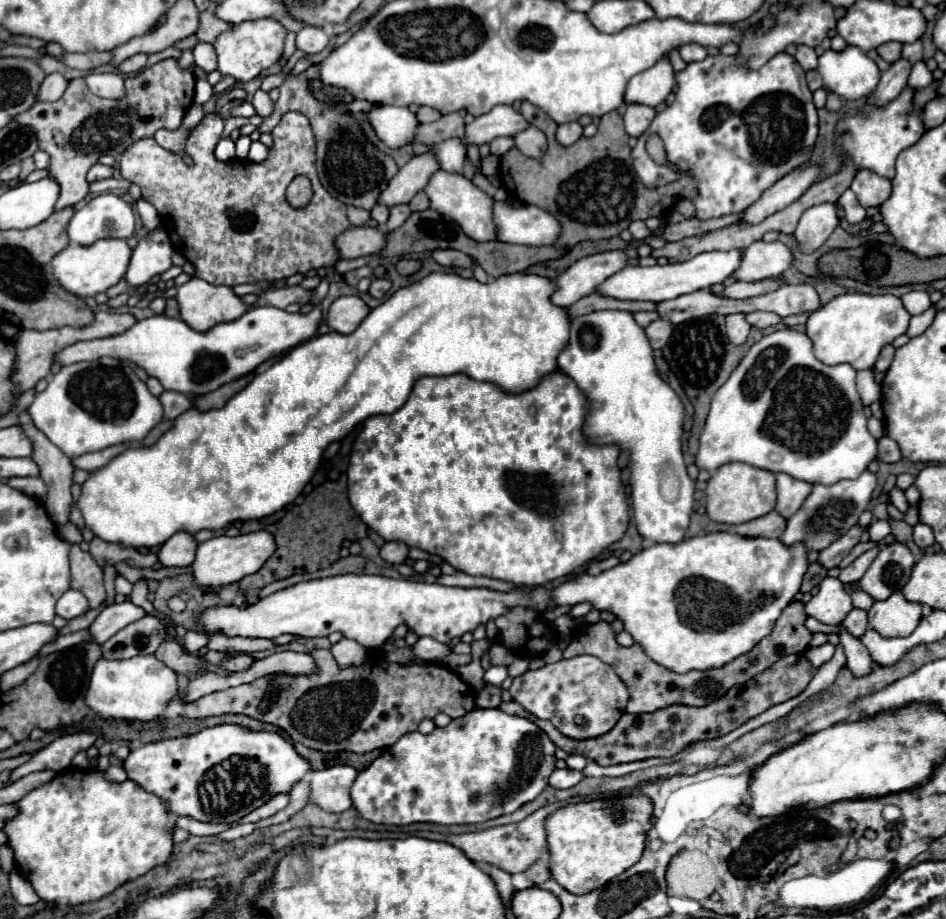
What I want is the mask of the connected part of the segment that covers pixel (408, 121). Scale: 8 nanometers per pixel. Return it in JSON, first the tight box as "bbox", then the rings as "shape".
{"bbox":[367,105,419,149],"shape":[[[373,105],[367,113],[367,119],[375,135],[389,147],[401,149],[415,143],[415,131],[419,127],[417,115],[407,107],[395,105]]]}

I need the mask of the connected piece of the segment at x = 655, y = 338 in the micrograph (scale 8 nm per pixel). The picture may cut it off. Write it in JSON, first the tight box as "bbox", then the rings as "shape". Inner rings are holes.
{"bbox":[645,319,673,349],"shape":[[[657,319],[657,321],[649,323],[645,327],[645,331],[647,331],[647,339],[651,339],[651,347],[653,349],[663,349],[665,343],[669,341],[671,333],[673,333],[673,327],[665,319]]]}

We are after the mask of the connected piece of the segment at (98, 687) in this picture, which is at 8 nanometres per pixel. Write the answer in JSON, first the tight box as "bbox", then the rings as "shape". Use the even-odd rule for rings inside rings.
{"bbox":[85,655,179,721],"shape":[[[137,655],[135,659],[99,659],[87,687],[85,703],[97,719],[117,721],[159,721],[169,703],[179,699],[177,673],[155,655]]]}

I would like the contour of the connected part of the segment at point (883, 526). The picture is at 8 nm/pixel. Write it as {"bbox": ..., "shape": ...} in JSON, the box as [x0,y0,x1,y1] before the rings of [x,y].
{"bbox":[867,521,891,543],"shape":[[[873,521],[867,531],[869,531],[869,535],[871,535],[871,541],[873,541],[873,543],[879,543],[881,539],[885,539],[885,537],[891,533],[891,527],[889,527],[887,521]]]}

